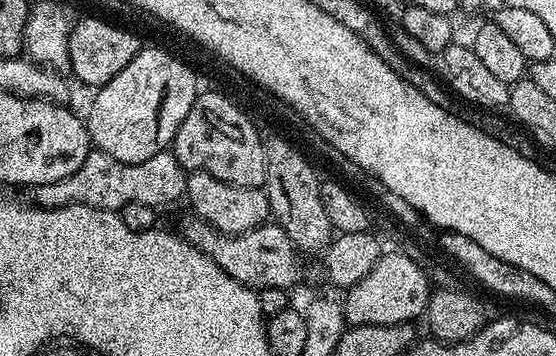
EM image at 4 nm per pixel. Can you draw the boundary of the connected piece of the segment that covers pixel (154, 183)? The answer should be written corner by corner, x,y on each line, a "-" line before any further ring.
92,148
78,172
70,172
70,176
62,180
54,180
54,184
31,187
30,194
35,205
45,206
47,210
63,206
89,206
120,212
126,205
144,204
161,208
167,202
183,199
187,180
184,165
171,152
155,154
150,156
150,160
142,160
138,164
126,164
122,160
114,160
114,156
106,152

